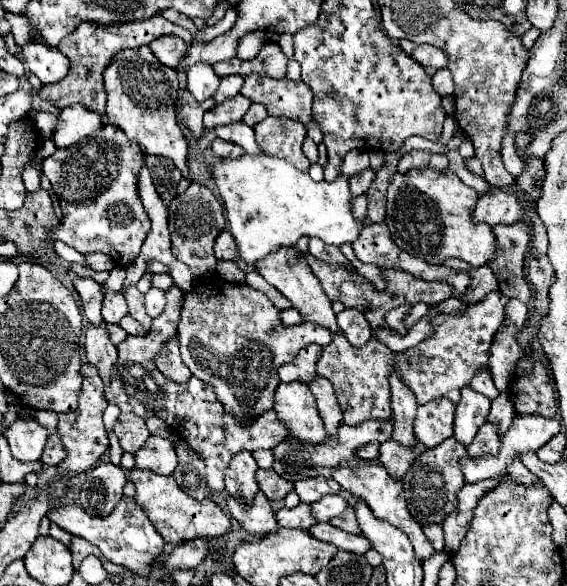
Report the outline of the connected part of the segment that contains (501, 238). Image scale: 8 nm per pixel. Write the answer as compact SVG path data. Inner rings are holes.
M512 224L512 226L494 226L492 228L496 236L496 256L488 262L492 268L500 292L508 298L518 298L524 304L532 300L530 284L524 278L524 258L530 244L530 226L528 224Z

